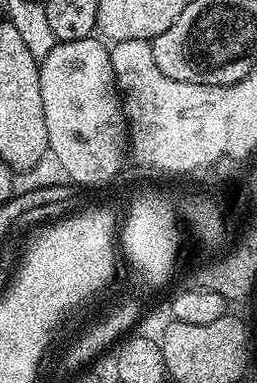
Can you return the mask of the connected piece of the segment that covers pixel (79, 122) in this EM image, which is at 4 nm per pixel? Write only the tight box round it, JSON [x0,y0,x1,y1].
[39,38,127,187]

